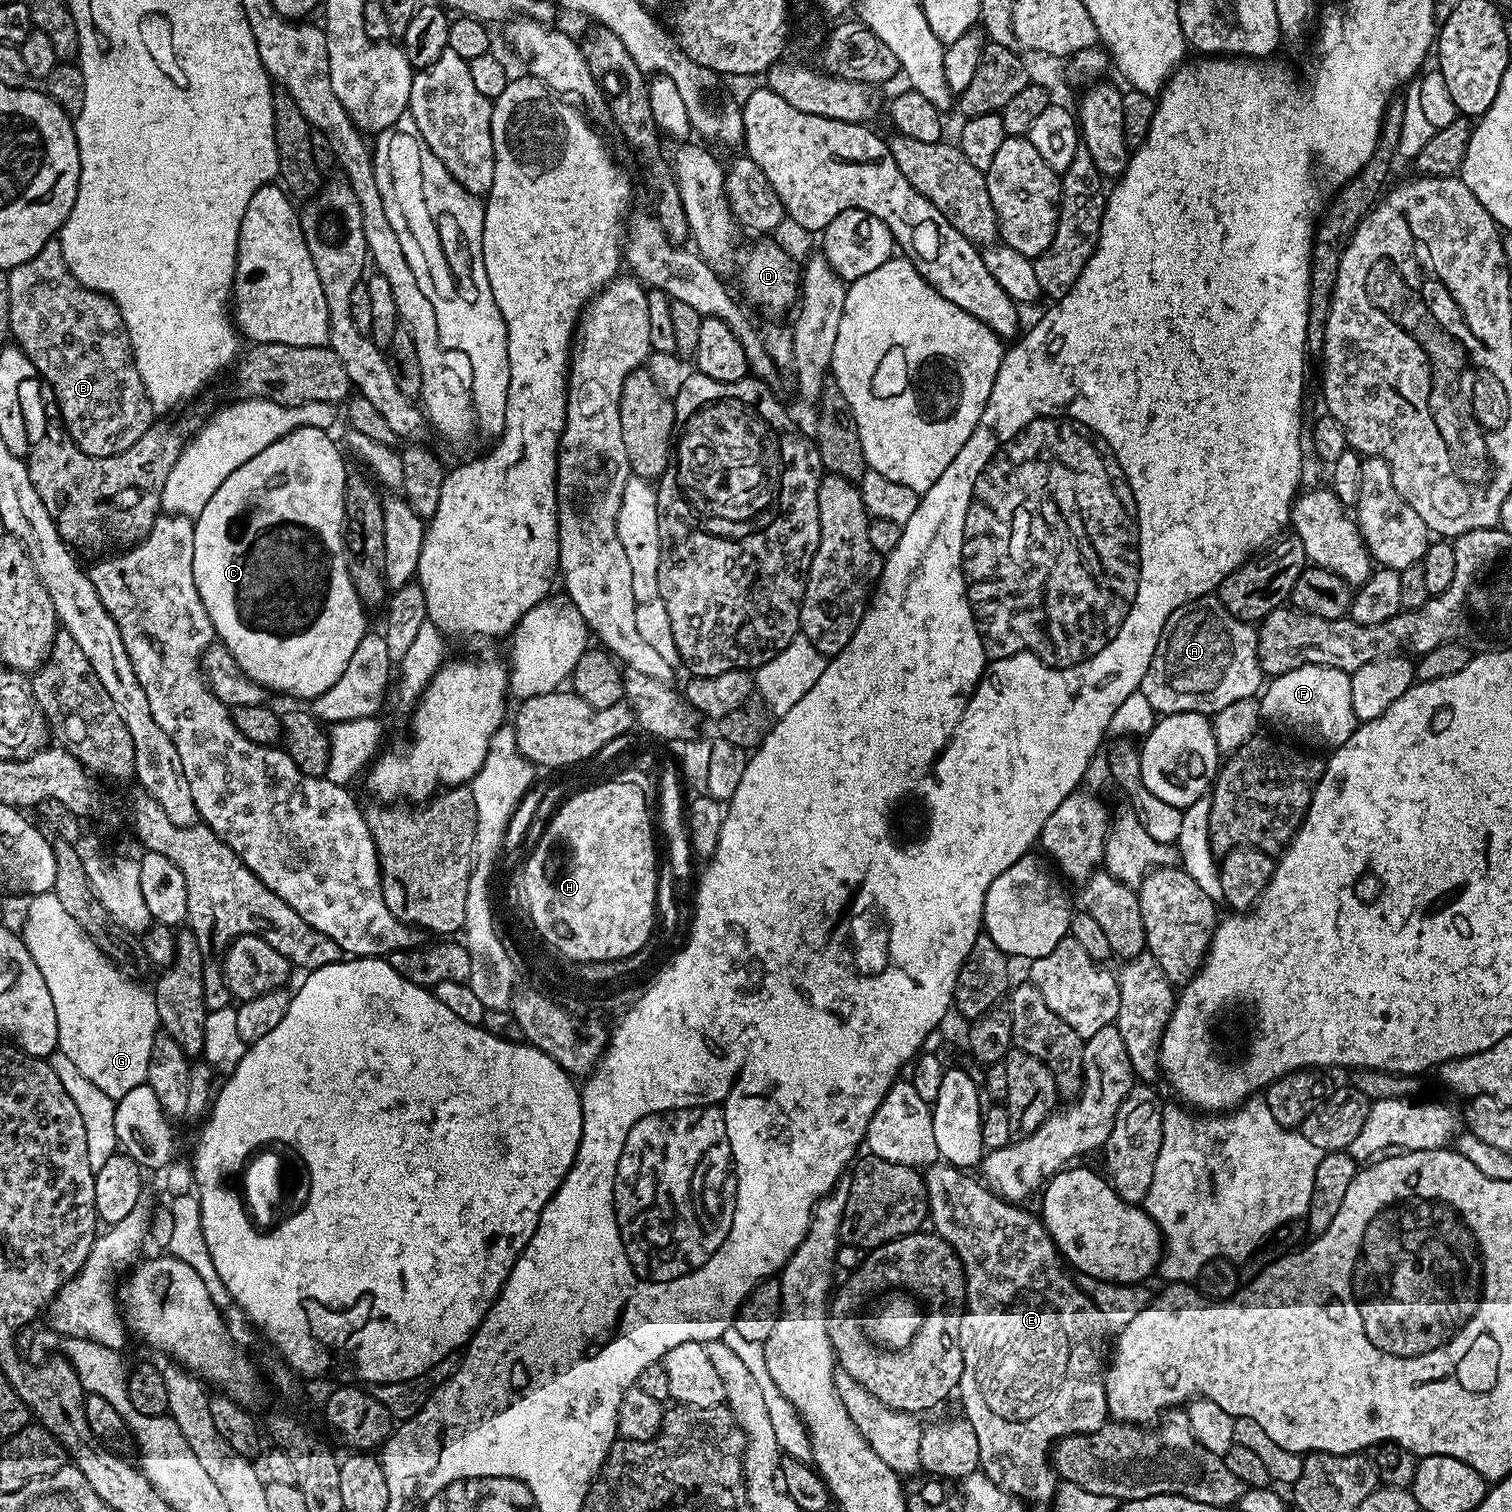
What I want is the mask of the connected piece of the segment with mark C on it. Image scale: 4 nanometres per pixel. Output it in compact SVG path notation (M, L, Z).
M301 426L290 434L278 438L278 442L270 442L262 454L250 458L218 490L214 490L214 498L202 506L202 510L194 517L194 586L198 586L198 594L210 620L216 630L219 643L225 644L232 657L238 662L246 675L258 682L266 690L272 688L276 692L285 692L288 696L297 696L300 700L311 702L330 690L346 670L347 662L354 655L358 642L369 631L370 625L364 617L366 605L358 598L348 573L348 553L344 551L344 460L340 457L340 448L327 436L320 426Z

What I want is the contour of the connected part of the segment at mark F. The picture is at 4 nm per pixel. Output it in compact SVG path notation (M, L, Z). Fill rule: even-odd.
M1307 664L1281 676L1273 676L1267 681L1266 687L1259 697L1260 715L1265 721L1273 720L1280 728L1289 728L1300 740L1321 744L1322 747L1328 748L1327 750L1341 748L1356 733L1358 727L1354 706L1350 704L1351 681L1351 675L1343 672L1341 668L1321 664Z

